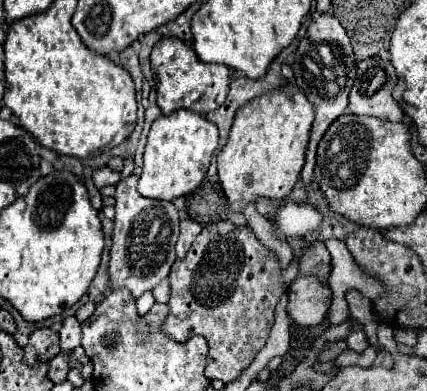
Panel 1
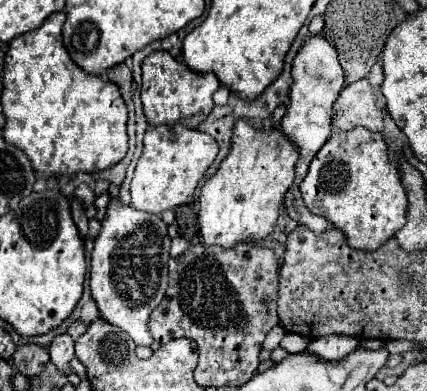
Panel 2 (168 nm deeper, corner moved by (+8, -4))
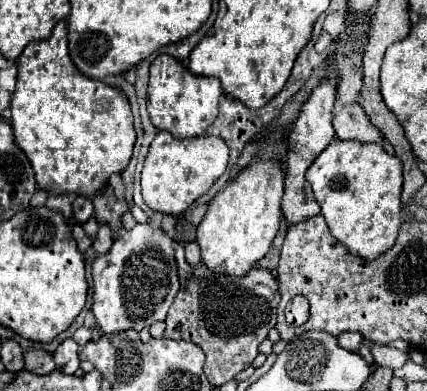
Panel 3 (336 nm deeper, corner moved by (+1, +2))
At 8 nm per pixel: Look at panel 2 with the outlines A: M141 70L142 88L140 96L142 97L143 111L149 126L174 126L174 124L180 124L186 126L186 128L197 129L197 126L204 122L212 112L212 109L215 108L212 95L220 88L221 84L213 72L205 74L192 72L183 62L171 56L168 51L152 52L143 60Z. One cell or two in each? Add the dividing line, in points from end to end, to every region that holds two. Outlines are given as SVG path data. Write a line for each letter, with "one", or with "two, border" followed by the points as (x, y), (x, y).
A: one

